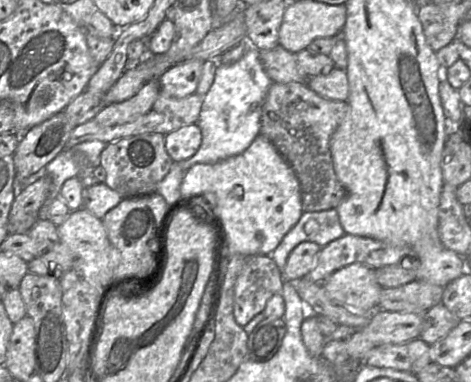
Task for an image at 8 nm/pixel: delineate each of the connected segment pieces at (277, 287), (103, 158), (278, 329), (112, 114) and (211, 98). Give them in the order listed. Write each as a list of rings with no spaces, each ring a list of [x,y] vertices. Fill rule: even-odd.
[[[269,255],[250,257],[235,284],[233,314],[236,322],[244,327],[254,316],[263,312],[268,300],[281,292],[284,281],[283,273]]]
[[[145,133],[108,143],[100,156],[100,165],[106,171],[106,185],[122,198],[135,198],[156,192],[159,182],[169,172],[172,158],[165,149],[165,135]]]
[[[265,318],[259,322],[247,340],[247,358],[255,362],[271,359],[281,346],[286,332],[283,318]]]
[[[150,80],[136,95],[123,102],[107,105],[93,120],[102,126],[114,126],[133,121],[151,110],[159,94],[159,81]]]
[[[247,48],[244,56],[229,65],[217,66],[214,81],[203,99],[198,126],[202,143],[189,159],[179,163],[183,171],[198,163],[217,163],[244,152],[260,134],[262,107],[272,80],[265,72],[259,57],[260,50]]]

